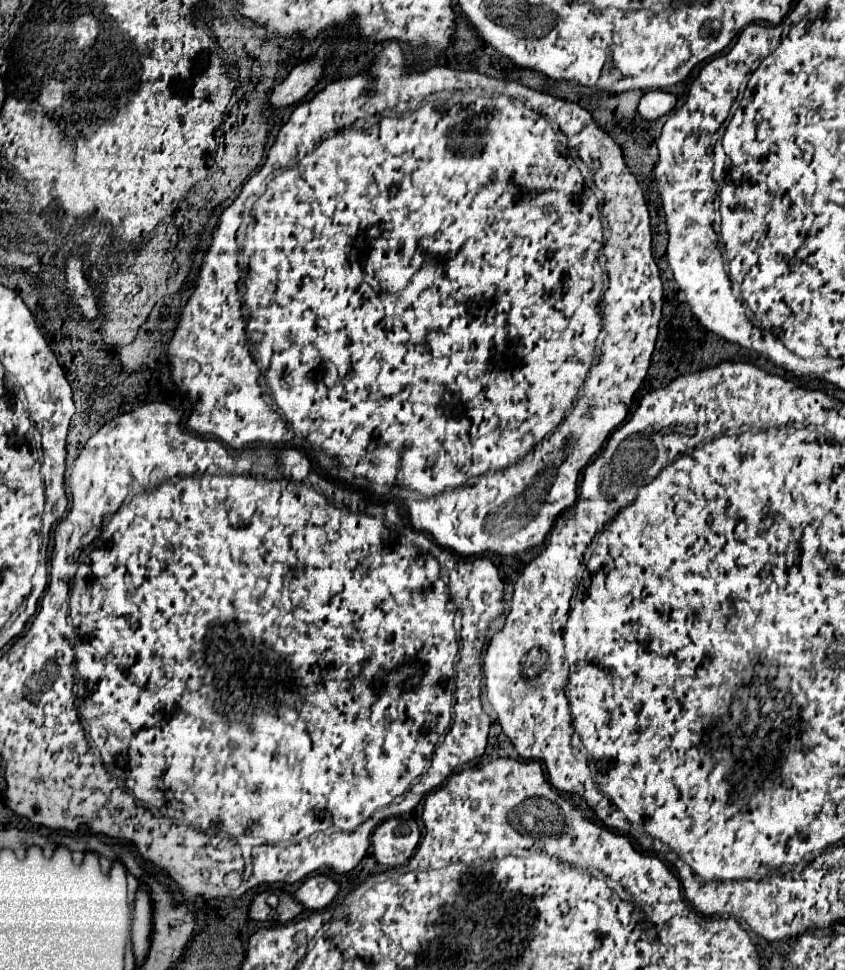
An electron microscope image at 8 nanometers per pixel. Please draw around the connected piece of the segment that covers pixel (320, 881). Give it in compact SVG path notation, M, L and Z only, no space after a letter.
M312 875L308 877L300 889L294 893L294 901L302 903L304 909L318 911L332 903L338 893L338 883L326 875Z

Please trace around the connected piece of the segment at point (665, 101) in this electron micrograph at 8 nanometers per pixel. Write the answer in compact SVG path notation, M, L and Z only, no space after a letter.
M648 91L642 95L640 105L638 105L638 113L644 119L658 119L666 113L670 113L676 105L676 95L666 93L666 91Z

